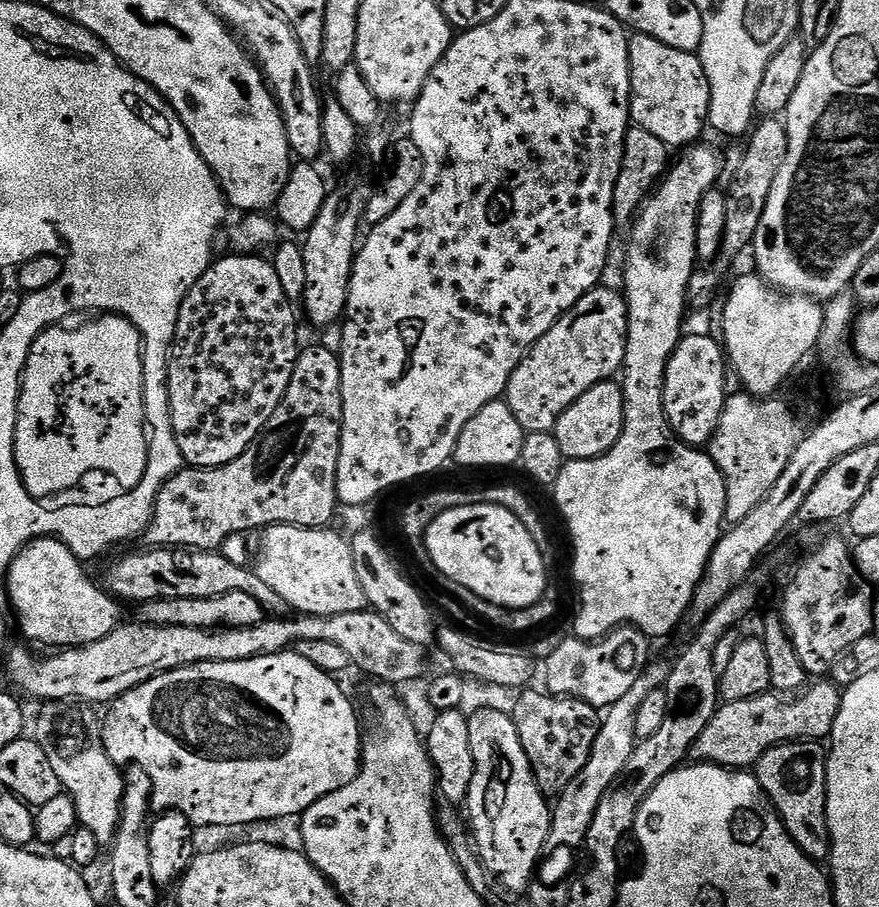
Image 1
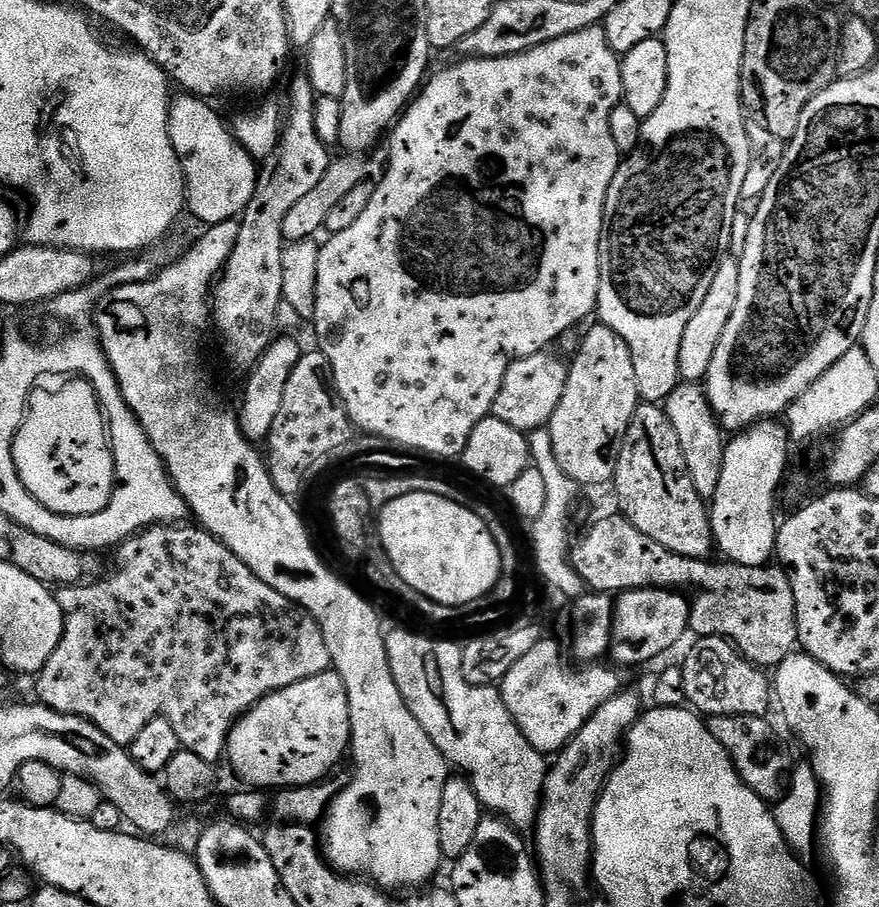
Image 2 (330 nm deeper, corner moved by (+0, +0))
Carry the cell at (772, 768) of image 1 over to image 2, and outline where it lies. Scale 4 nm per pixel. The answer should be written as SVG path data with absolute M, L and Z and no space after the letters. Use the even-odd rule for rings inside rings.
M709 716L706 720L710 734L714 734L714 738L718 738L718 742L722 742L722 746L731 754L746 786L750 786L750 790L754 790L754 794L762 799L776 802L785 795L786 774L793 771L794 763L787 742L768 722L763 716Z

